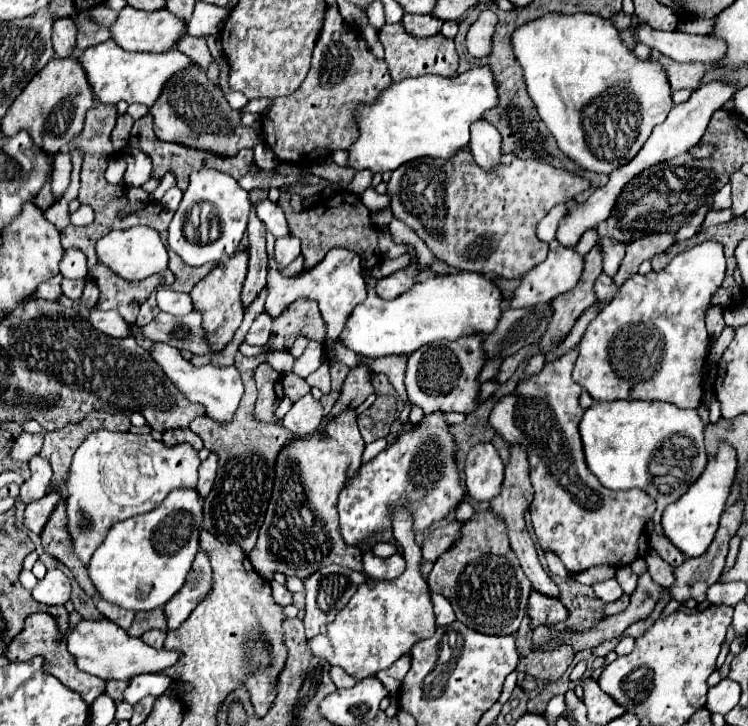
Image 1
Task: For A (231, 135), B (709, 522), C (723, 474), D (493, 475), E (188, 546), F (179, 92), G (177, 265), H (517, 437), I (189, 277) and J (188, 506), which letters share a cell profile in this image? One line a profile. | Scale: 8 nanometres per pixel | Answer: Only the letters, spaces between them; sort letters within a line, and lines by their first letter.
A F
B C
D
E J
G I
H

